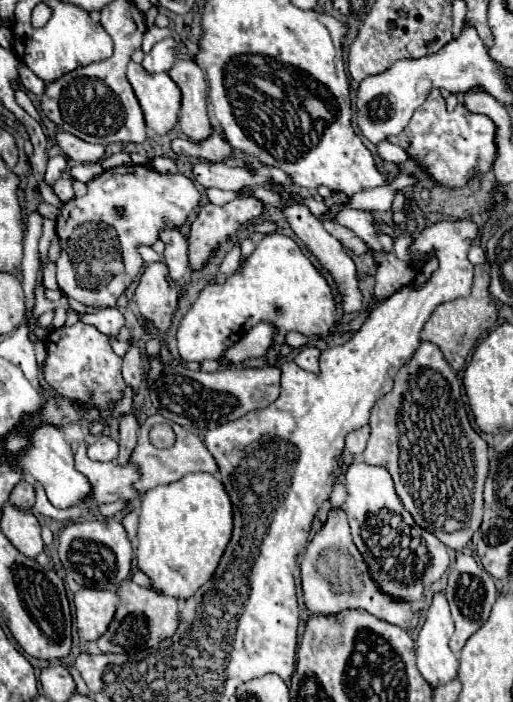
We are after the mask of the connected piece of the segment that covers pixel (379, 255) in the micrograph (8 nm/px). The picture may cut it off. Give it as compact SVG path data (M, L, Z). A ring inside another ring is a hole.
M371 251L373 261L377 263L375 271L375 299L385 299L393 291L397 291L401 285L409 283L415 277L415 271L407 267L405 261L397 259L393 251Z

